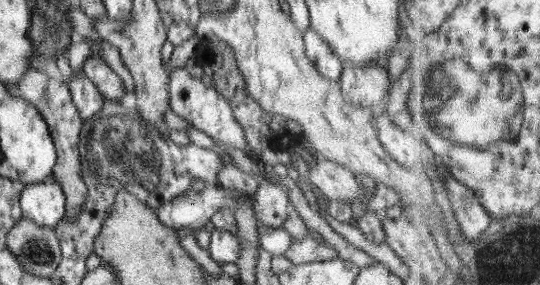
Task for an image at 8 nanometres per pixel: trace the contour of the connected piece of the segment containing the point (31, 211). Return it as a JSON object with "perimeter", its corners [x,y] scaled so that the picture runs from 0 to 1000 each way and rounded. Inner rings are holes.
{"perimeter":[[[106,635],[50,646],[37,684],[41,761],[76,800],[115,782],[122,754],[122,684]]]}

